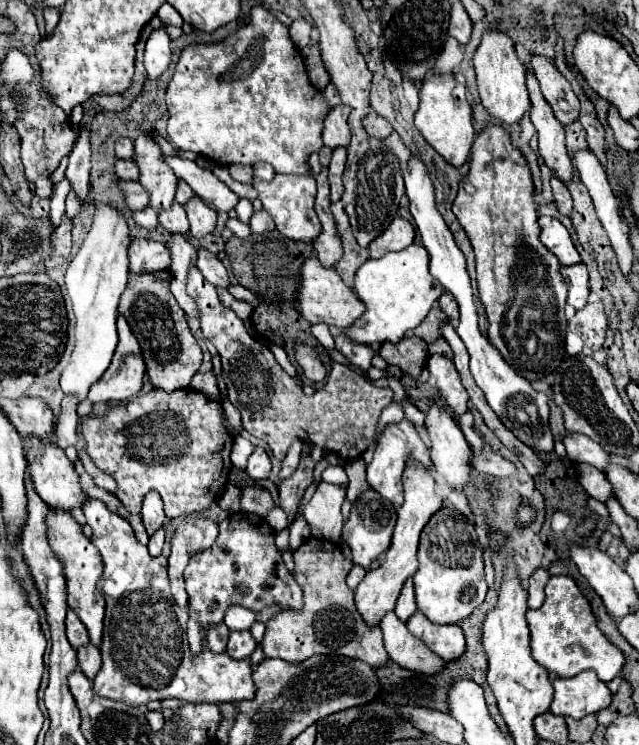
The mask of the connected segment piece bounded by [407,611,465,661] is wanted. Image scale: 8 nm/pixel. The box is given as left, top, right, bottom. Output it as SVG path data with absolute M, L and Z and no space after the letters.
M417 611L407 621L407 629L441 659L453 661L459 659L465 651L465 637L459 625L435 625L423 613Z

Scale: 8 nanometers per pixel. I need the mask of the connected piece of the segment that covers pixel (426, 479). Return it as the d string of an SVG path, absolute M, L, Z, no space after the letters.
M407 459L407 467L403 473L403 485L405 485L405 503L397 511L397 525L393 531L391 545L387 549L387 557L381 563L381 567L377 567L375 571L367 571L365 579L359 583L359 587L355 591L355 603L357 603L359 613L363 615L363 619L367 623L375 623L375 625L381 621L381 617L387 611L393 611L405 579L415 575L419 535L421 535L423 527L427 525L427 521L443 507L443 499L435 493L435 479L431 477L431 471L423 463L419 463L415 459Z

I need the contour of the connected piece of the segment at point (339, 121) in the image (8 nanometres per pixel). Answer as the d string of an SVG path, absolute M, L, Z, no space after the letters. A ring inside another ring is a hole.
M339 105L325 117L325 129L323 129L323 145L329 149L335 147L347 147L349 145L349 127L347 127L349 107Z

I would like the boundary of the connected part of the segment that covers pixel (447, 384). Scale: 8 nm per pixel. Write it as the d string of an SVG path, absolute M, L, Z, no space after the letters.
M431 355L427 361L427 369L429 369L439 393L447 399L449 407L457 415L463 415L467 411L469 395L467 395L461 379L459 379L459 373L453 365L453 359L441 357L441 355Z

